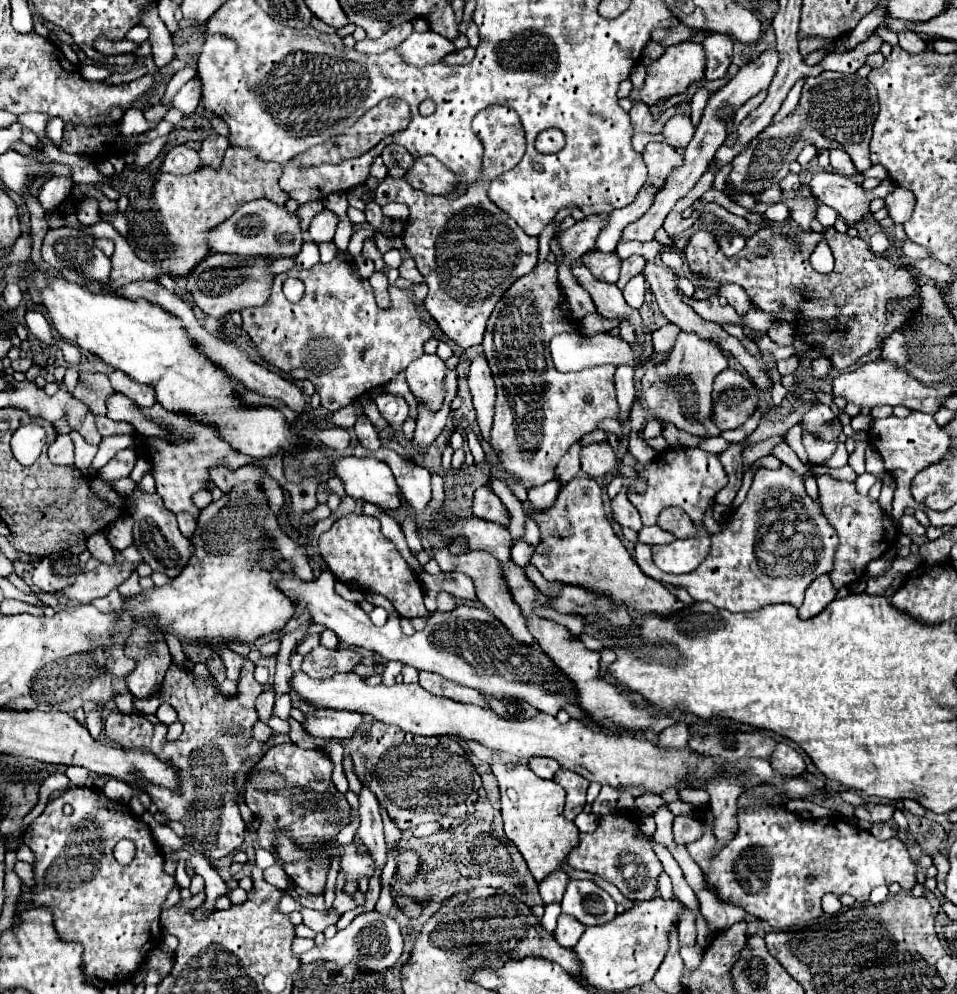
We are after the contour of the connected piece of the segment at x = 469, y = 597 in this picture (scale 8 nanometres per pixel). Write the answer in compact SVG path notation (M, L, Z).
M426 571L420 573L420 579L422 579L422 585L424 589L428 591L446 591L450 593L452 597L456 599L462 599L462 601L474 601L476 599L476 593L474 593L474 583L470 577L462 575L462 573L438 573L438 575L430 575Z

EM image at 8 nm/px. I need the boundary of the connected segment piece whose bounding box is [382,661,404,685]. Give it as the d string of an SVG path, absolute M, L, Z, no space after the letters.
M392 661L392 667L386 667L384 673L382 673L382 683L392 685L392 683L394 683L394 677L400 673L402 667L404 667L404 665L402 665L400 661Z

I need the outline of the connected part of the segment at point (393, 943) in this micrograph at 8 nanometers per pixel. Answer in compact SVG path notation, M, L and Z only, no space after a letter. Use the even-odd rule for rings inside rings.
M372 911L358 915L346 929L340 929L332 939L326 939L322 945L316 945L310 951L298 955L298 959L300 963L314 963L316 959L322 959L338 965L338 969L356 963L358 967L370 971L382 971L392 967L398 961L400 953L402 953L402 935L398 923L392 917L384 917Z

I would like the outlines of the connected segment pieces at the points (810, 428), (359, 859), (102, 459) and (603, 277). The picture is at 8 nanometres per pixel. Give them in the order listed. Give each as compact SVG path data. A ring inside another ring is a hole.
M822 403L812 407L804 415L800 425L802 429L806 429L808 433L812 433L816 439L822 439L822 441L836 441L838 435L842 433L842 425L836 413L828 405L822 405Z
M334 845L334 847L328 849L328 855L340 855L342 857L340 865L342 865L348 881L358 881L362 875L372 877L372 873L374 873L374 861L370 859L370 855L368 853L360 855L354 849L354 845L348 845L344 849L340 849L340 847Z
M116 435L116 437L104 437L100 443L100 449L92 461L92 469L98 471L100 467L104 467L108 463L110 457L114 457L118 451L130 447L132 437L130 435Z
M588 251L582 257L582 263L592 271L592 275L598 281L604 283L616 283L620 275L620 259L616 253L600 253L600 251Z

